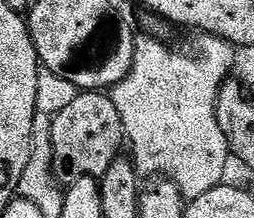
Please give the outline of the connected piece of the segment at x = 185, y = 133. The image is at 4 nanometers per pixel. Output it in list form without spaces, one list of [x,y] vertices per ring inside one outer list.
[[[153,35],[139,36],[134,43],[130,74],[112,90],[128,149],[134,152],[134,168],[143,178],[154,179],[161,175],[174,181],[187,202],[200,199],[200,195],[208,195],[208,191],[223,184],[226,164],[232,161],[230,144],[224,139],[224,131],[220,131],[218,122],[218,93],[231,76],[236,49],[219,37],[203,36],[199,41],[202,42],[198,45],[198,57],[189,57],[186,53],[169,49],[165,40]]]

